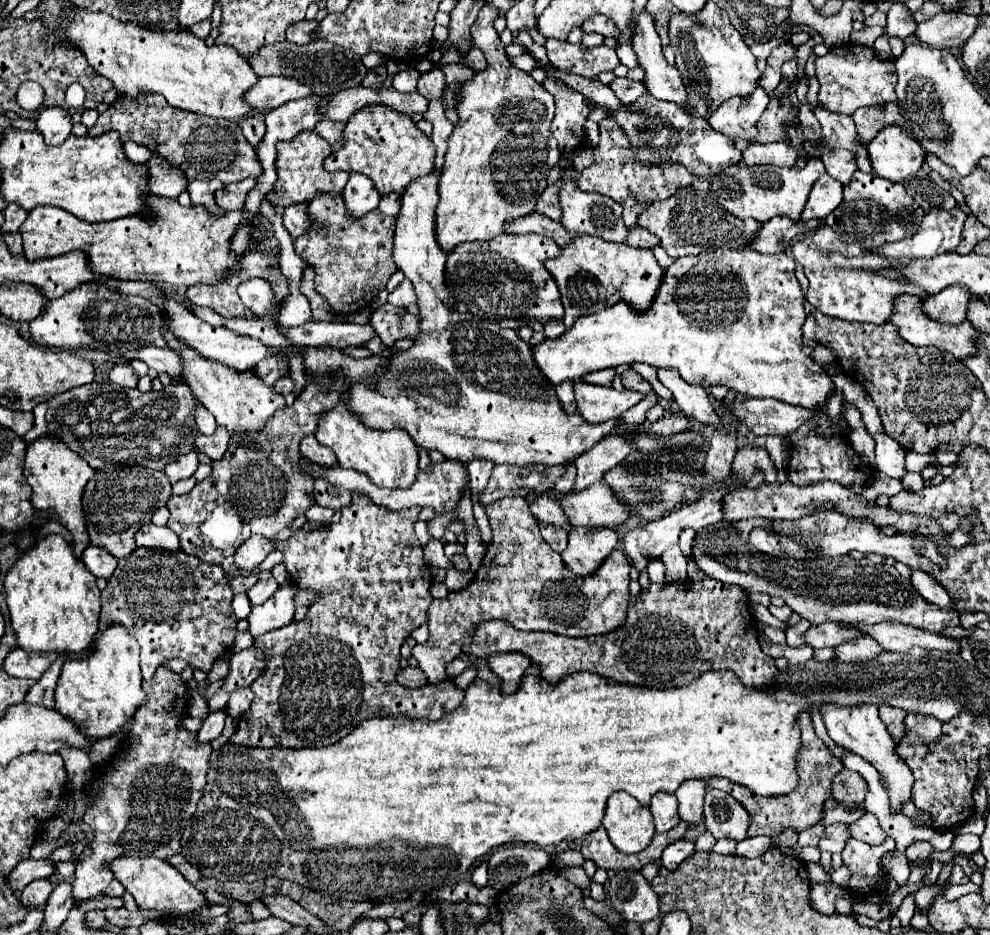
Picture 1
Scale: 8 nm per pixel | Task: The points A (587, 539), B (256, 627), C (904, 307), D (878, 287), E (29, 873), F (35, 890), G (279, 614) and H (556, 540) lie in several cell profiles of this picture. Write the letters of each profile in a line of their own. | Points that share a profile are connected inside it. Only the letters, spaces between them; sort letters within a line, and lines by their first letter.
A
B G
C
D
E
F
H

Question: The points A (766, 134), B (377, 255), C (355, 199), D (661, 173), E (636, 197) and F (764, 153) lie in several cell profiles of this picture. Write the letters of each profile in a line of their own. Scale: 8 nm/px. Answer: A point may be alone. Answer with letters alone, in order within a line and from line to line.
A
B
C
D E
F

